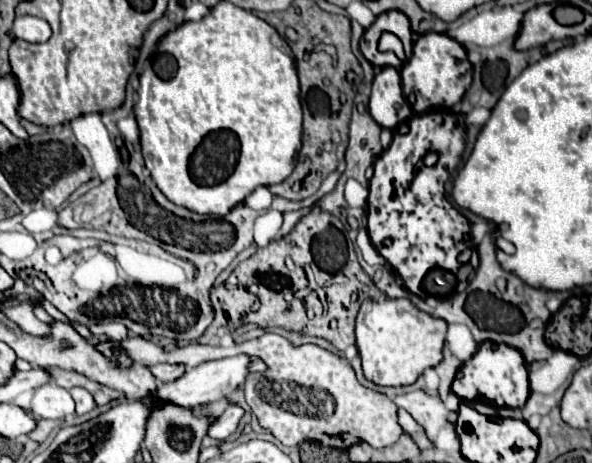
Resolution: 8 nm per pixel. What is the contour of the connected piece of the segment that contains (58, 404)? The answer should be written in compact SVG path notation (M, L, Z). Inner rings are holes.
M47 382L35 390L33 400L31 400L31 412L33 412L33 416L39 416L39 418L63 420L63 418L75 414L75 402L73 402L69 390L57 386L53 382Z

